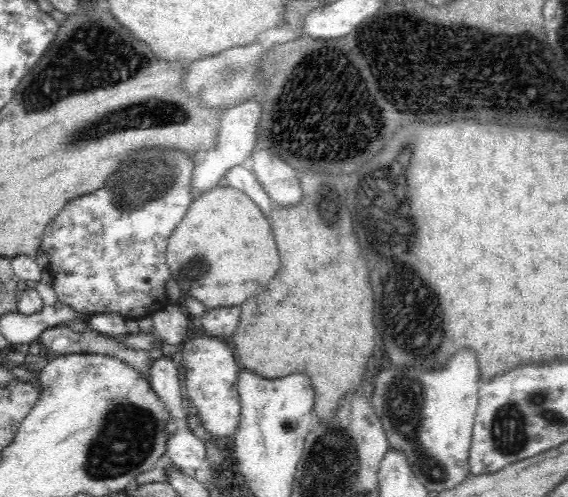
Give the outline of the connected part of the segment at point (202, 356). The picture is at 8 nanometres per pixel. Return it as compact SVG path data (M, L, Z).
M202 336L183 342L186 391L191 405L209 434L214 438L233 437L237 432L241 412L240 396L237 390L240 364L229 341L214 336Z

